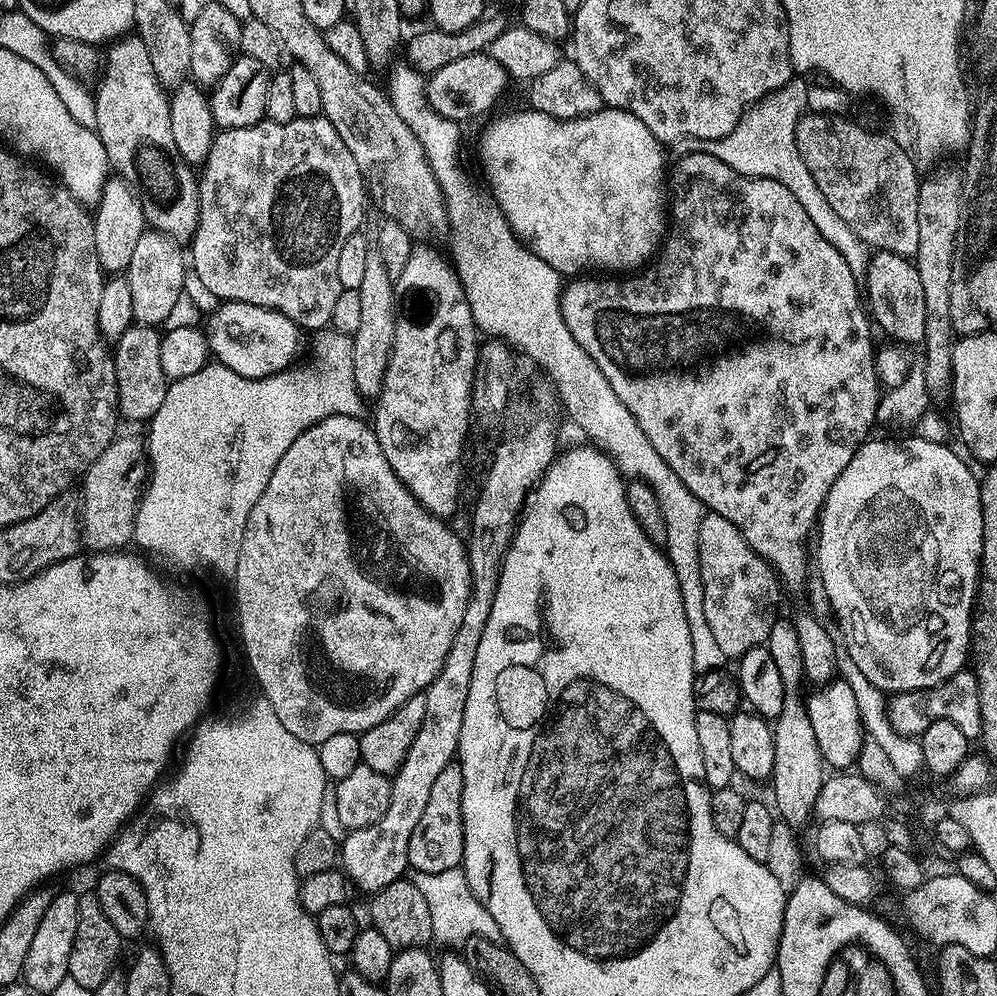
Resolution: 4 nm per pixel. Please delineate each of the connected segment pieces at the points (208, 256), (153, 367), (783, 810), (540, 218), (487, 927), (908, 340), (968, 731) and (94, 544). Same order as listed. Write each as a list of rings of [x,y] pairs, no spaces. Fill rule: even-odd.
[[[306,116],[291,120],[288,124],[274,122],[267,118],[259,120],[254,126],[245,128],[226,128],[217,131],[212,138],[212,145],[202,165],[200,181],[200,217],[196,232],[192,235],[190,247],[190,268],[202,278],[209,290],[214,293],[217,301],[246,302],[254,306],[272,308],[275,312],[281,312],[286,318],[290,318],[301,329],[324,330],[331,325],[334,314],[334,301],[341,292],[338,282],[338,258],[342,254],[342,246],[346,246],[346,238],[350,238],[355,232],[361,231],[360,223],[364,220],[364,176],[360,163],[346,150],[346,142],[338,138],[338,130],[326,117]]]
[[[133,323],[132,327],[126,330],[126,334],[122,334],[122,338],[115,341],[112,361],[116,367],[116,402],[119,415],[123,419],[125,416],[128,420],[151,421],[153,414],[158,410],[158,406],[162,406],[162,402],[166,398],[166,390],[170,381],[168,375],[162,370],[161,335],[162,332],[159,327],[151,324]]]
[[[777,619],[776,625],[770,630],[770,638],[766,647],[774,657],[775,664],[778,665],[778,674],[782,676],[782,686],[784,687],[782,714],[778,714],[772,730],[774,770],[770,777],[773,800],[771,803],[781,821],[799,826],[807,816],[813,813],[818,790],[822,790],[826,779],[826,765],[818,750],[814,729],[810,727],[810,714],[805,693],[800,693],[800,684],[803,685],[805,679],[802,670],[802,646],[798,646],[795,623],[791,619]]]
[[[604,106],[599,112],[591,112],[587,116],[578,116],[571,120],[561,120],[550,114],[526,110],[512,112],[509,116],[500,116],[485,130],[484,137],[480,140],[480,164],[484,167],[484,176],[488,179],[489,186],[492,187],[491,199],[502,210],[516,239],[523,242],[531,252],[538,254],[542,262],[554,266],[556,272],[568,278],[583,273],[580,272],[583,268],[597,268],[600,271],[597,273],[600,274],[628,274],[653,259],[666,235],[666,208],[665,205],[664,208],[660,205],[666,200],[666,168],[664,172],[660,148],[662,149],[661,141],[657,140],[654,134],[650,134],[644,123],[634,114],[624,112],[621,108]]]
[[[463,867],[442,870],[442,874],[426,874],[425,872],[412,872],[410,876],[414,886],[426,898],[426,907],[430,910],[430,926],[432,927],[432,939],[438,945],[462,946],[470,938],[486,938],[495,944],[501,943],[502,937],[498,930],[498,922],[490,915],[490,910],[474,898],[474,892],[464,877]]]
[[[877,251],[869,259],[866,281],[866,308],[874,321],[892,340],[900,344],[923,345],[926,323],[925,292],[915,263],[907,256]]]
[[[971,670],[958,671],[932,688],[918,688],[914,692],[895,693],[887,701],[886,711],[889,723],[902,736],[919,738],[926,730],[926,726],[930,726],[930,722],[939,720],[954,722],[958,730],[962,730],[962,734],[966,734],[970,742],[975,741],[981,735],[980,691],[976,674]]]
[[[117,435],[106,450],[98,454],[82,477],[82,544],[88,550],[118,550],[133,539],[136,530],[136,512],[140,508],[142,489],[150,476],[146,459],[146,444],[136,436]]]

